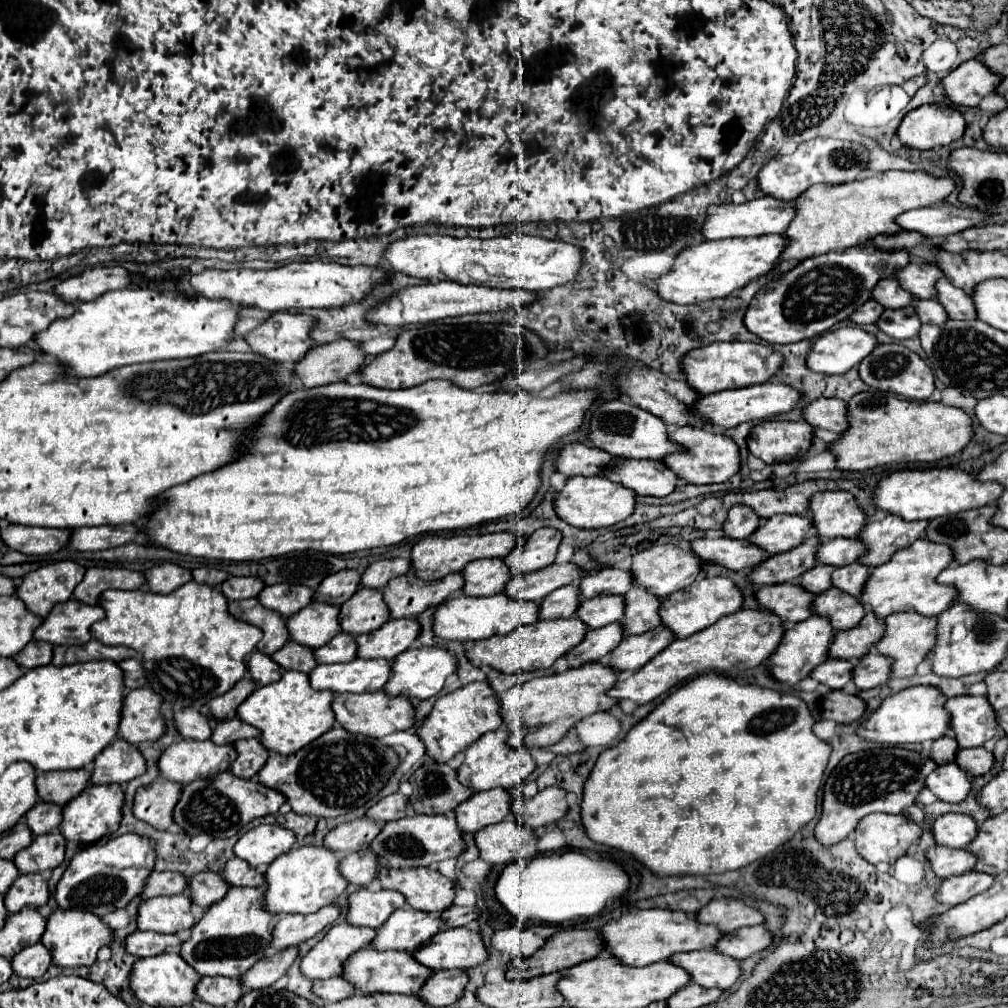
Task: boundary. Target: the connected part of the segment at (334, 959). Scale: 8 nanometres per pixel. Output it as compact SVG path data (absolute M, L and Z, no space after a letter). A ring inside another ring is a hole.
M350 923L334 925L314 949L306 953L300 969L310 979L330 979L342 975L344 963L356 951L368 947L376 937L370 927L354 927Z

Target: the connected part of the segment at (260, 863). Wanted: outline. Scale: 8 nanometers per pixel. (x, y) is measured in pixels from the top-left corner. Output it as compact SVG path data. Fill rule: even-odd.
M258 825L250 829L234 847L236 857L246 859L252 867L264 869L274 859L294 847L294 833L280 825Z

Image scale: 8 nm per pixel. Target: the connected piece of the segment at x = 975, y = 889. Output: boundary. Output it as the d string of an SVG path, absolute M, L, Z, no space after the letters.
M970 871L970 873L958 875L958 877L944 879L936 897L940 899L940 903L944 907L954 907L954 905L960 905L960 903L968 901L970 897L986 891L992 883L994 883L992 875Z

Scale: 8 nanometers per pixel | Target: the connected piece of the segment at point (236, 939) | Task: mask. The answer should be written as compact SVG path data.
M230 887L226 897L220 903L214 903L206 915L194 925L192 937L182 943L180 955L200 973L200 975L224 975L224 977L242 977L254 963L264 957L264 949L272 943L272 925L274 913L266 911L266 887Z

